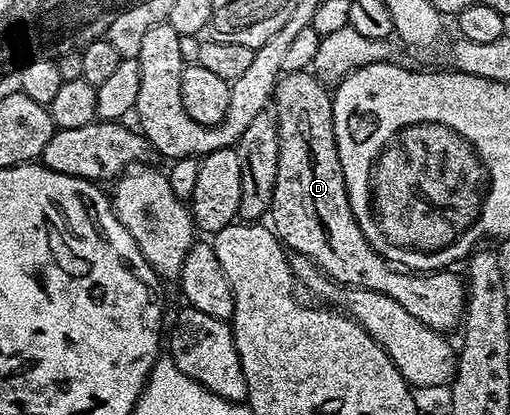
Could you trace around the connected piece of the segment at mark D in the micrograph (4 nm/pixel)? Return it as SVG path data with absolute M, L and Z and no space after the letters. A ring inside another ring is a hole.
M299 70L293 74L284 74L280 81L276 83L276 93L274 95L274 113L276 123L278 124L278 136L280 137L280 147L278 148L278 180L274 184L274 200L272 201L272 209L270 211L271 225L274 227L274 233L289 251L301 258L308 259L312 265L316 266L321 273L332 279L335 283L344 288L372 289L374 292L381 293L394 300L397 304L402 304L410 315L420 320L428 329L437 330L439 332L447 332L461 325L462 319L466 313L466 282L463 277L460 278L455 273L455 269L434 270L431 272L409 272L403 268L393 268L384 257L374 252L374 248L370 248L370 244L366 240L366 236L362 232L362 228L358 228L354 212L350 208L350 200L346 192L346 180L342 172L342 164L338 156L338 144L334 136L334 120L332 119L332 94L329 87L315 73Z

